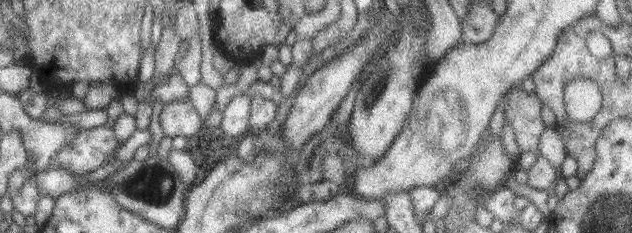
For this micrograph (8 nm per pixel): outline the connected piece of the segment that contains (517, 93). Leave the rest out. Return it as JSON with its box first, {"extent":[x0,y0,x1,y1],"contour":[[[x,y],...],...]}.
{"extent":[503,88,543,153],"contour":[[[515,88],[507,95],[504,105],[503,124],[511,126],[517,144],[516,153],[535,153],[539,145],[539,137],[543,133],[539,108],[541,102],[533,93],[526,93]]]}

